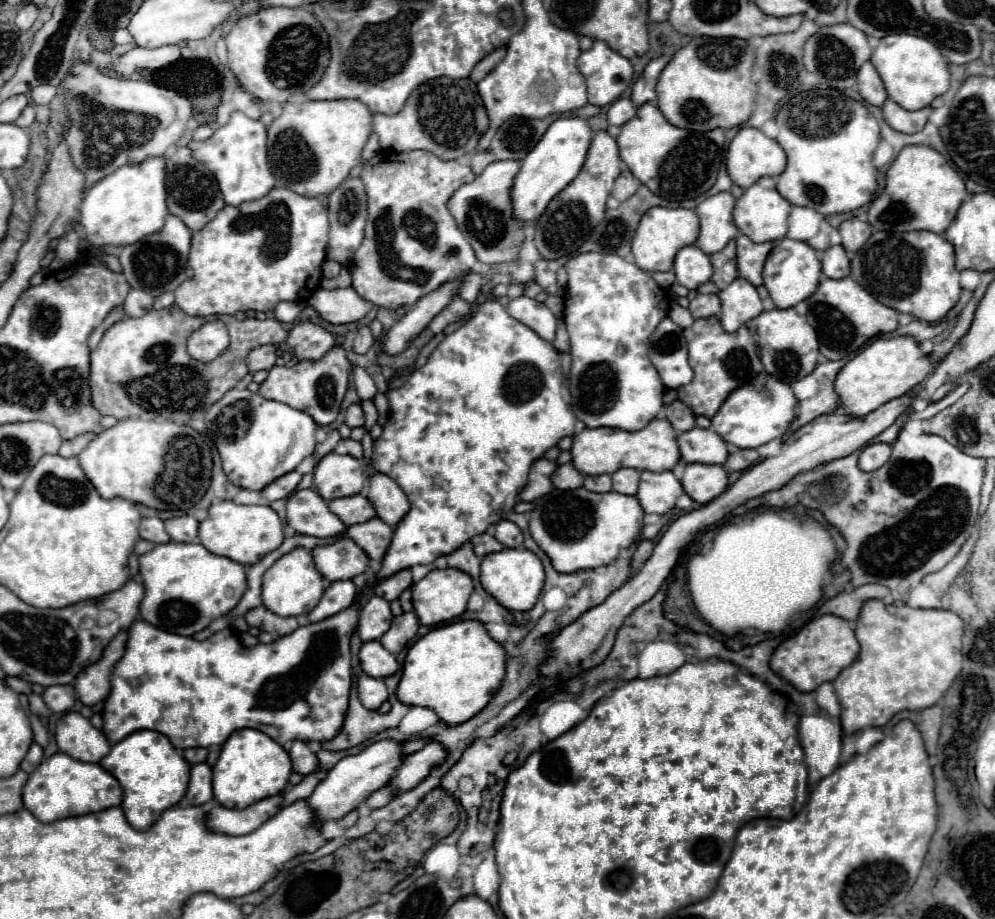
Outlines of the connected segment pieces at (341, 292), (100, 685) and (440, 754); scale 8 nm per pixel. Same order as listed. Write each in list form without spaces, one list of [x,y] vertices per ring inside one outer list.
[[[353,287],[333,289],[333,291],[317,289],[309,297],[307,303],[321,315],[321,319],[325,319],[329,323],[335,323],[335,325],[359,321],[373,307],[373,303],[359,297]]]
[[[129,631],[117,633],[117,637],[103,651],[103,657],[97,663],[83,669],[83,673],[79,673],[79,677],[75,679],[75,691],[77,691],[79,699],[85,705],[93,707],[93,705],[97,705],[99,701],[103,701],[109,695],[111,675],[113,675],[115,663],[125,653],[127,639],[129,639]]]
[[[431,741],[421,751],[405,757],[403,767],[397,771],[391,783],[397,785],[401,791],[409,791],[417,787],[433,769],[441,767],[445,761],[447,761],[447,749],[439,741]]]

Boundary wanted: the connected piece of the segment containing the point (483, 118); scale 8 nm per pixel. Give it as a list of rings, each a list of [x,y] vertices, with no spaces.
[[[439,77],[417,87],[397,115],[379,113],[373,117],[373,133],[379,137],[381,149],[397,153],[425,149],[443,161],[459,159],[475,151],[477,141],[487,127],[489,119],[477,93],[477,85],[471,79],[453,81],[449,77]]]

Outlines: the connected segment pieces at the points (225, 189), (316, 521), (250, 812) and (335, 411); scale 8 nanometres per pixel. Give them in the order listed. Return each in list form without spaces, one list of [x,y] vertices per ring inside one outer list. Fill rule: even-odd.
[[[233,113],[229,123],[215,129],[215,133],[205,141],[189,141],[187,147],[193,159],[203,163],[219,181],[219,189],[227,205],[241,205],[245,201],[255,201],[265,197],[275,187],[275,177],[267,161],[267,127],[261,119],[251,119],[243,113]]]
[[[313,489],[295,491],[287,501],[287,525],[301,535],[319,539],[345,535],[345,523],[329,511],[327,501]]]
[[[283,793],[257,801],[245,809],[215,807],[207,813],[207,827],[211,831],[227,835],[245,835],[255,831],[259,825],[277,815],[281,809],[283,809]]]
[[[339,345],[327,351],[317,361],[299,361],[293,367],[279,367],[279,365],[271,367],[269,377],[259,385],[259,395],[309,413],[317,425],[329,425],[339,415],[349,375],[351,375],[351,363],[347,361],[345,349]]]

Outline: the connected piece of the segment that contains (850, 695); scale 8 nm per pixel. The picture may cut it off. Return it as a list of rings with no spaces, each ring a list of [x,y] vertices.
[[[871,599],[863,605],[857,629],[857,641],[861,643],[861,653],[857,661],[843,669],[833,681],[835,693],[841,703],[841,725],[845,735],[853,735],[865,727],[883,727],[899,711],[921,711],[933,707],[945,691],[951,687],[953,679],[961,673],[961,637],[963,621],[953,611],[945,609],[913,609],[907,605],[893,605]]]

